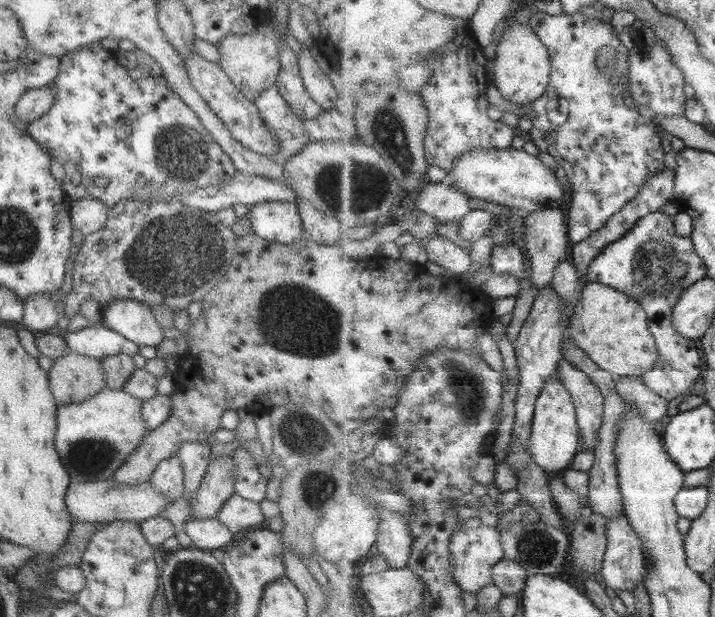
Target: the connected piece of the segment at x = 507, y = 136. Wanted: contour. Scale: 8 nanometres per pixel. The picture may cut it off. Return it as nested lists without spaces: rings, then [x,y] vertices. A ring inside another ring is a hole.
[[[461,19],[457,37],[433,52],[427,61],[422,61],[423,65],[428,64],[431,75],[429,81],[417,90],[429,112],[425,156],[430,166],[440,167],[448,176],[454,172],[457,158],[467,152],[483,148],[508,149],[516,137],[513,127],[491,120],[487,114],[487,90],[491,81],[488,79],[481,46],[469,26],[469,23],[463,24]]]

